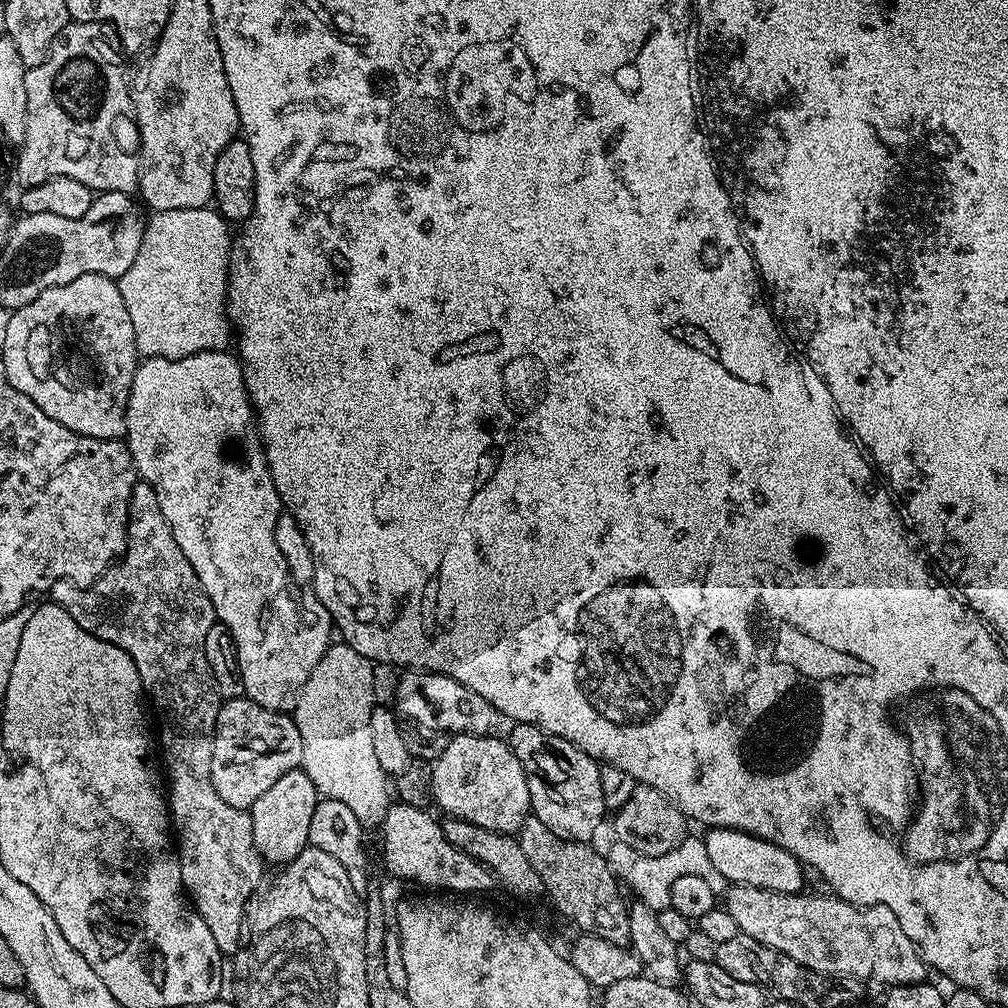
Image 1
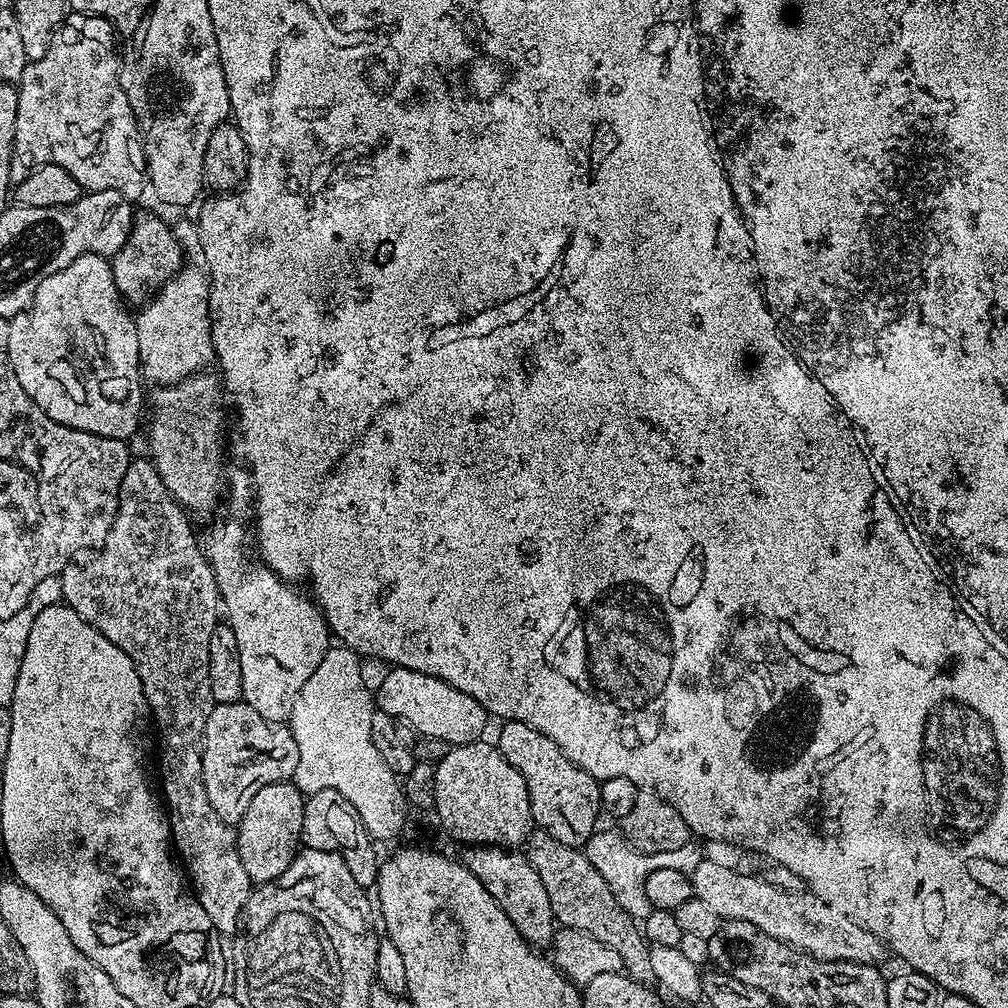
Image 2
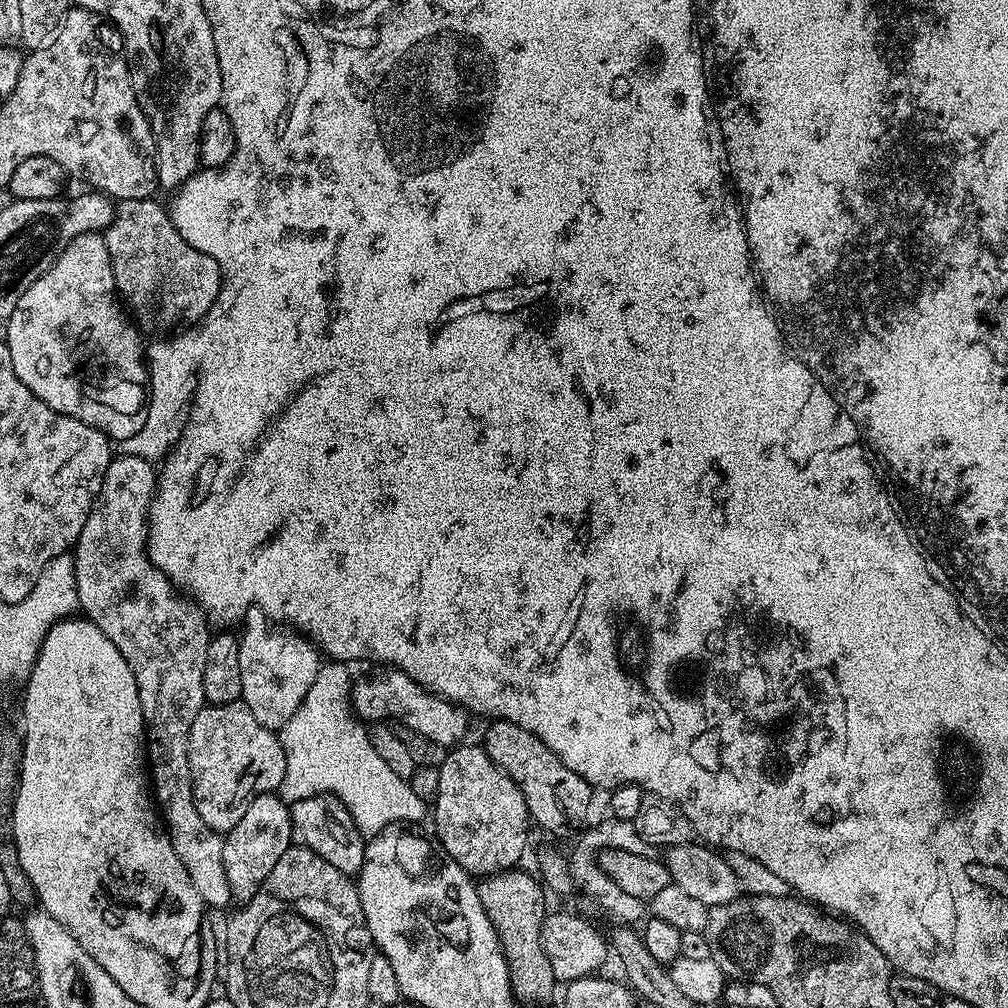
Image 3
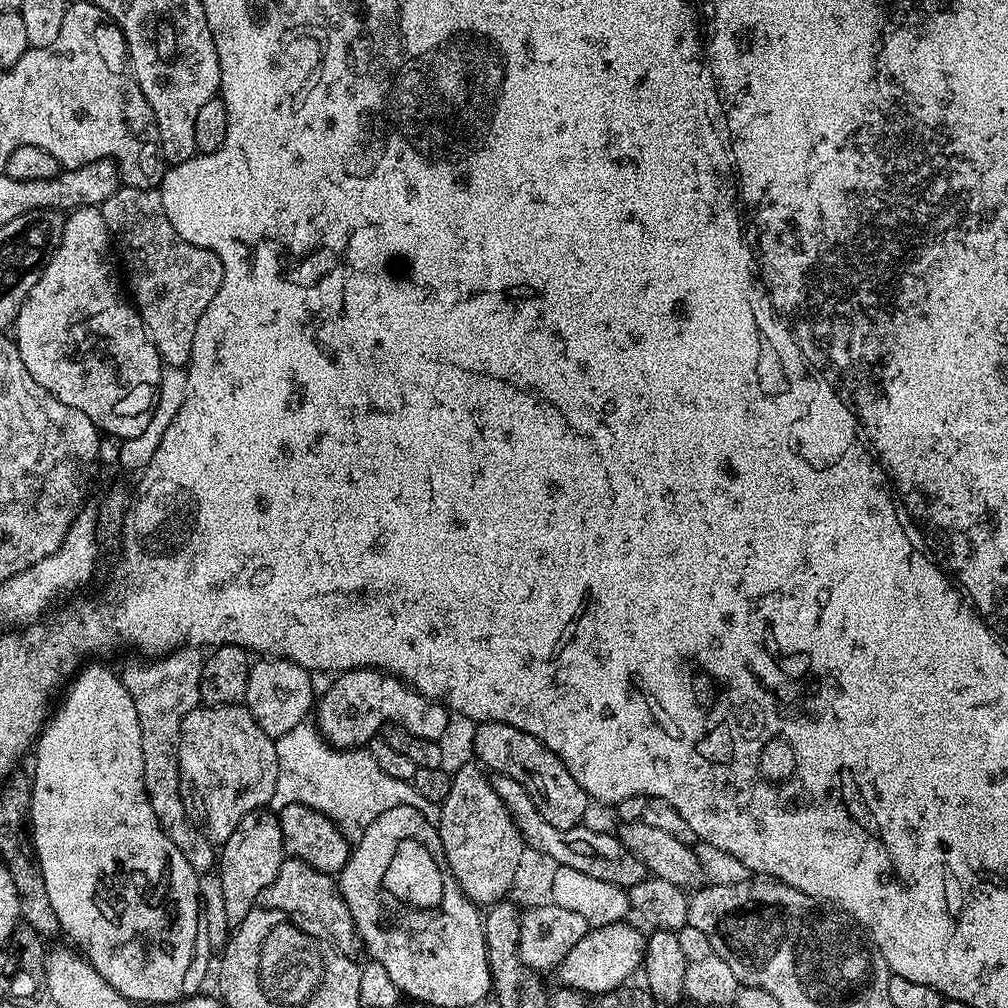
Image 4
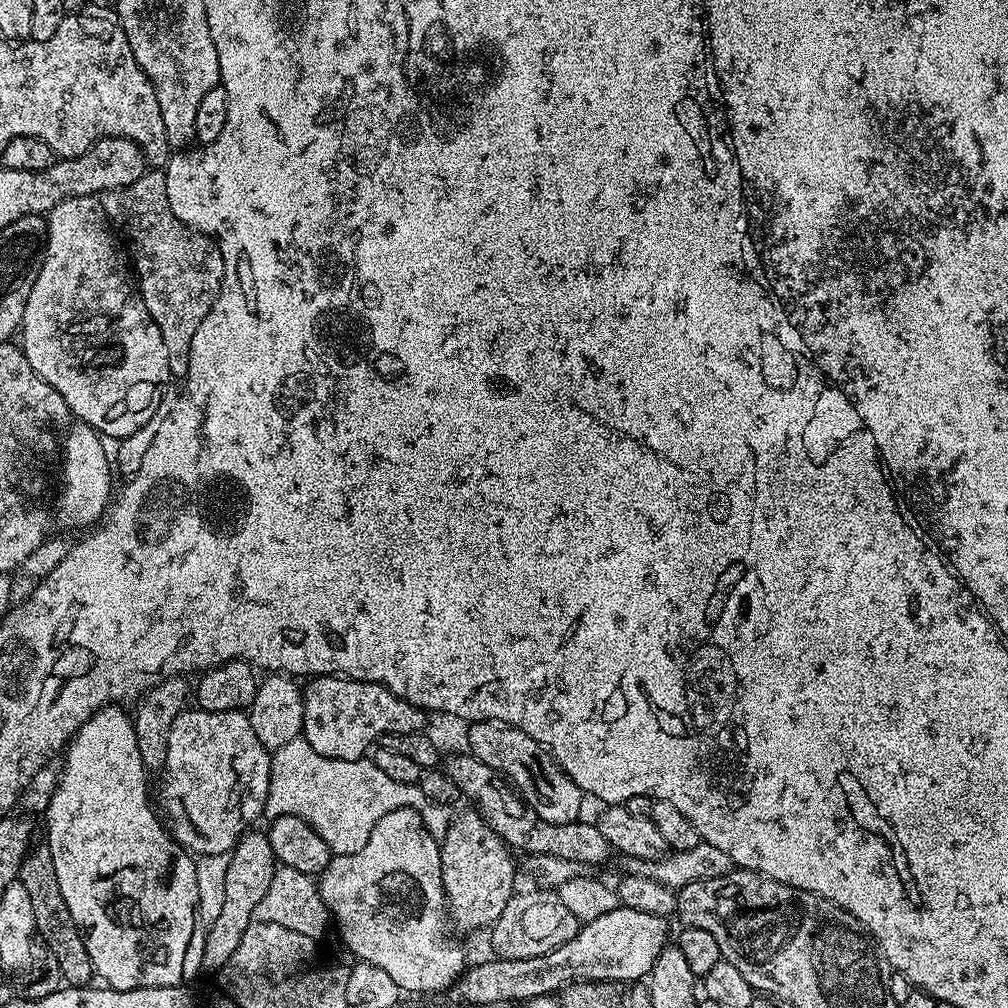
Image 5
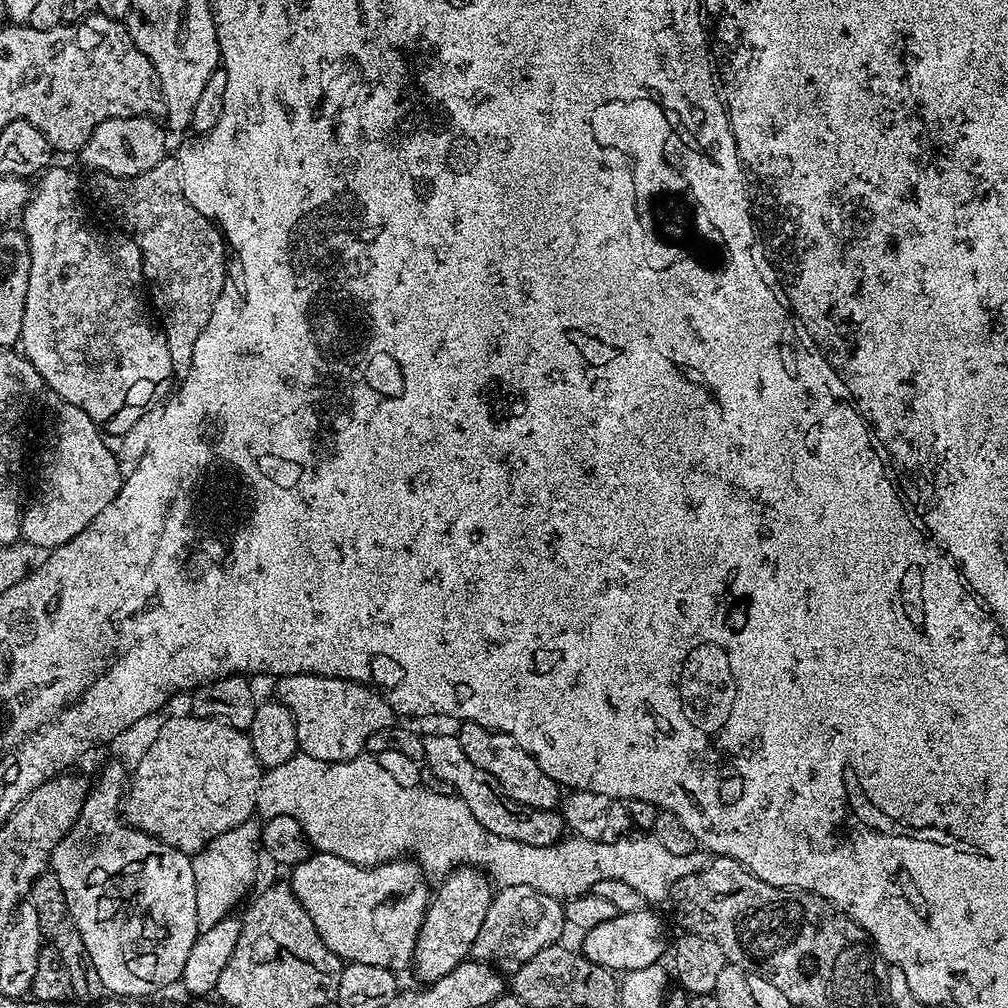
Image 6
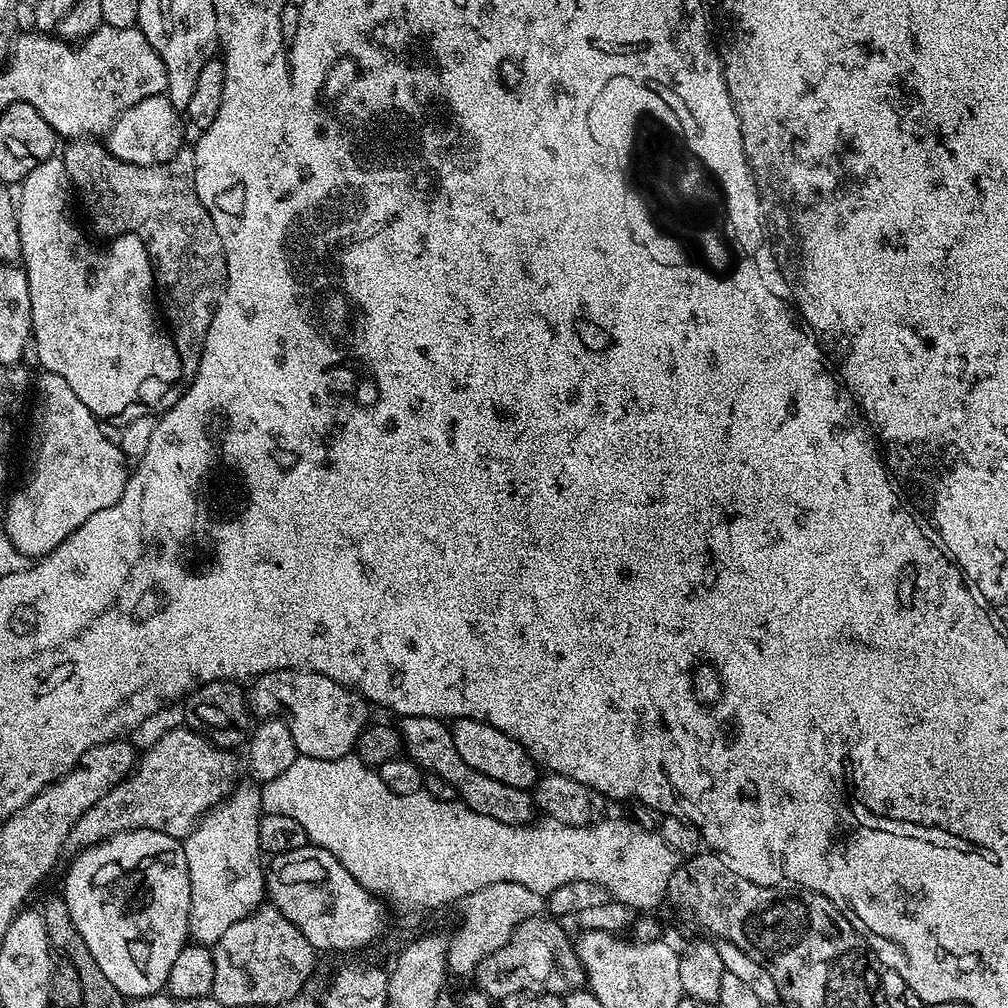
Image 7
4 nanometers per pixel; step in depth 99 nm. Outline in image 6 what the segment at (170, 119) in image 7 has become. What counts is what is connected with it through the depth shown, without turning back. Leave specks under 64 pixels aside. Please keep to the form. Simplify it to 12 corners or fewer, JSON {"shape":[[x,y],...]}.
{"shape":[[150,116],[110,118],[78,159],[93,173],[137,176],[166,159]]}

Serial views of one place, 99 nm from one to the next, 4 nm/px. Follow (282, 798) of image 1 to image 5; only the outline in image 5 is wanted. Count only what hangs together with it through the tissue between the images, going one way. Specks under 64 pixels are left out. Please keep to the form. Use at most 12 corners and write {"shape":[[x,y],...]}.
{"shape":[[263,831],[228,856],[226,902],[200,964],[223,973],[278,861]]}

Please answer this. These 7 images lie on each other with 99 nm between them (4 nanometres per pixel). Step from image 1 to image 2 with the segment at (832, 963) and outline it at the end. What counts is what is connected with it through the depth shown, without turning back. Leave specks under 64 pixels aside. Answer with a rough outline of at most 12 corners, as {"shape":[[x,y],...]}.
{"shape":[[701,859],[692,895],[819,960],[881,963],[885,941],[810,891]]}

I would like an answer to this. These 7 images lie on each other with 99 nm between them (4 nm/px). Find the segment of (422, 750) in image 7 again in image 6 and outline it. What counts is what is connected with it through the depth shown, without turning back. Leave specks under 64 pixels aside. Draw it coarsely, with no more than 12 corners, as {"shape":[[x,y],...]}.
{"shape":[[455,735],[427,736],[423,763],[488,832],[530,846],[565,835],[559,811],[514,802]]}

